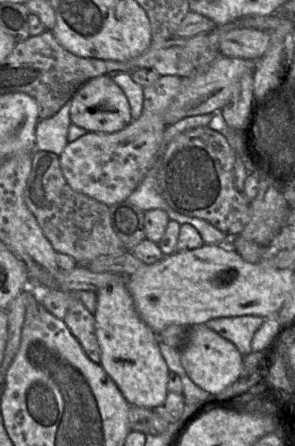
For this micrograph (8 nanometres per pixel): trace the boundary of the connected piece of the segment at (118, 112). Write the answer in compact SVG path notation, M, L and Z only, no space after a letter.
M109 74L95 77L79 88L71 99L70 119L72 124L94 133L114 133L133 121L126 95Z

